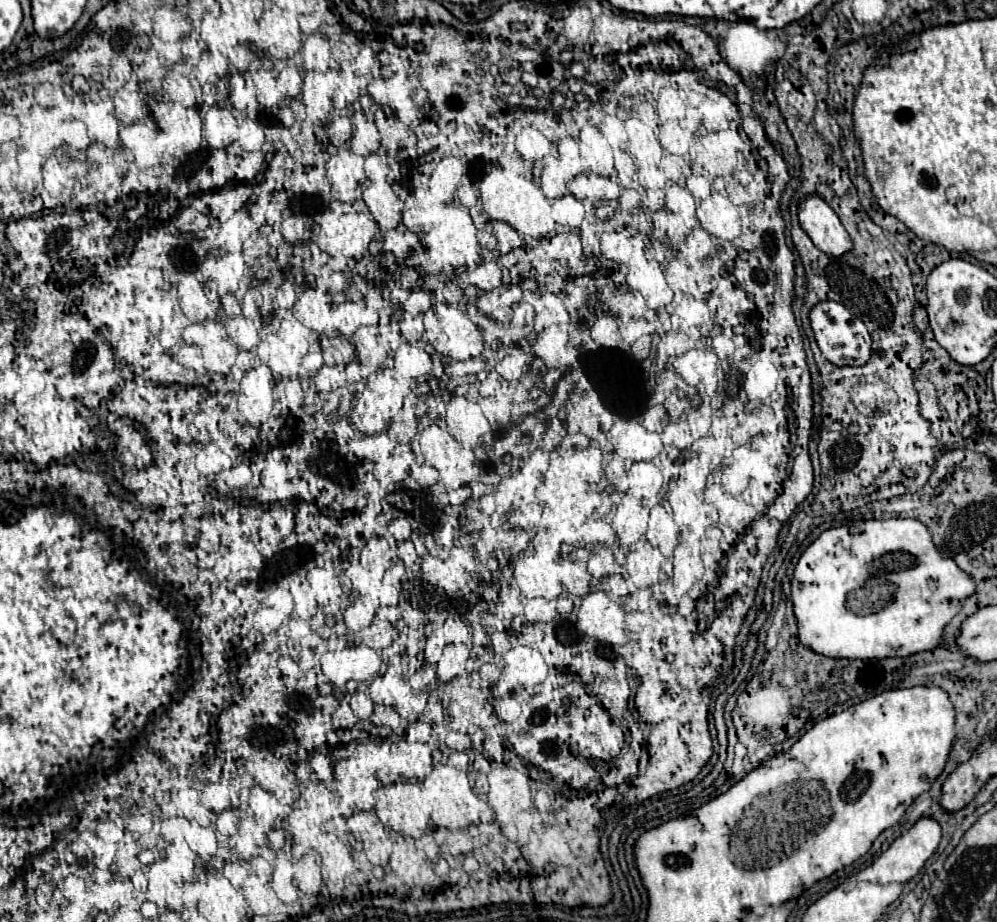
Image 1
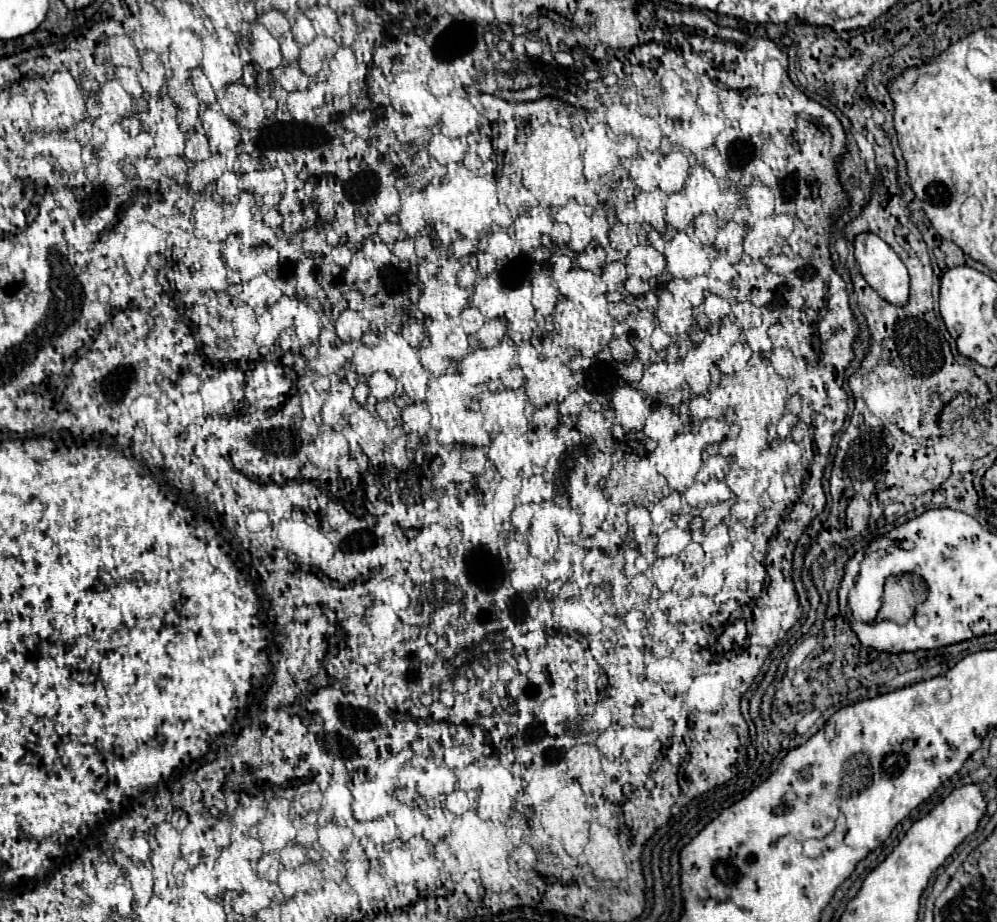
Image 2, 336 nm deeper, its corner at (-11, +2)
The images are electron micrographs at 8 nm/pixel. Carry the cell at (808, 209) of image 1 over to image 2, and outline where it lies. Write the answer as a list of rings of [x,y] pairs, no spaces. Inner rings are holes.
[[[862,233],[860,237],[856,237],[854,251],[856,251],[856,261],[860,265],[860,271],[864,279],[868,281],[868,285],[888,303],[896,307],[904,307],[910,295],[910,275],[908,275],[904,261],[896,255],[896,251],[874,233]]]

